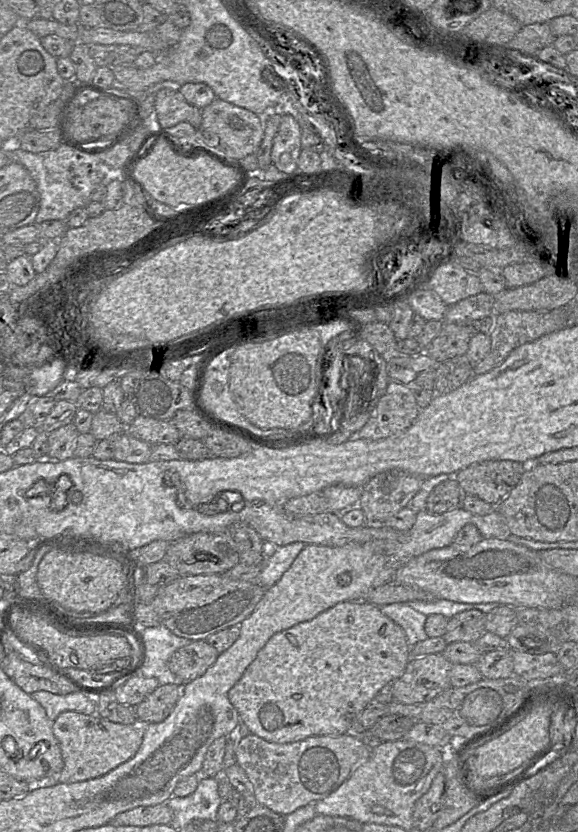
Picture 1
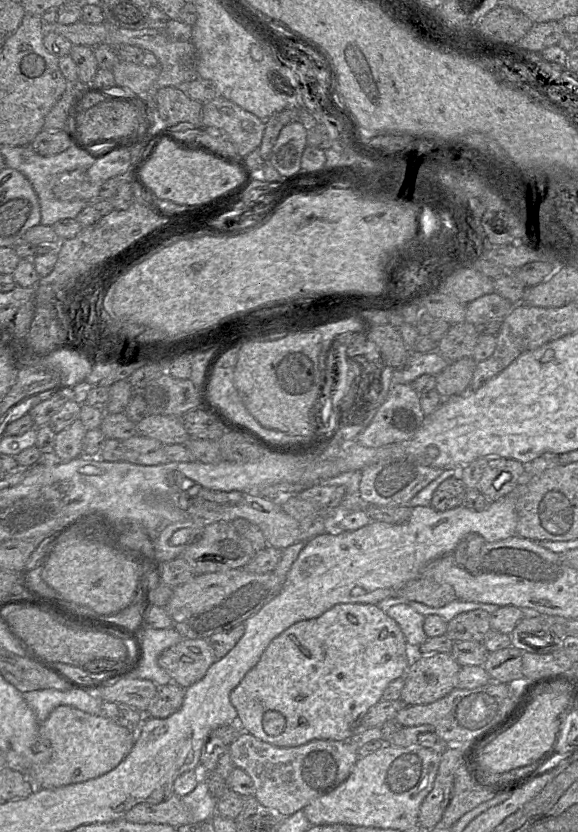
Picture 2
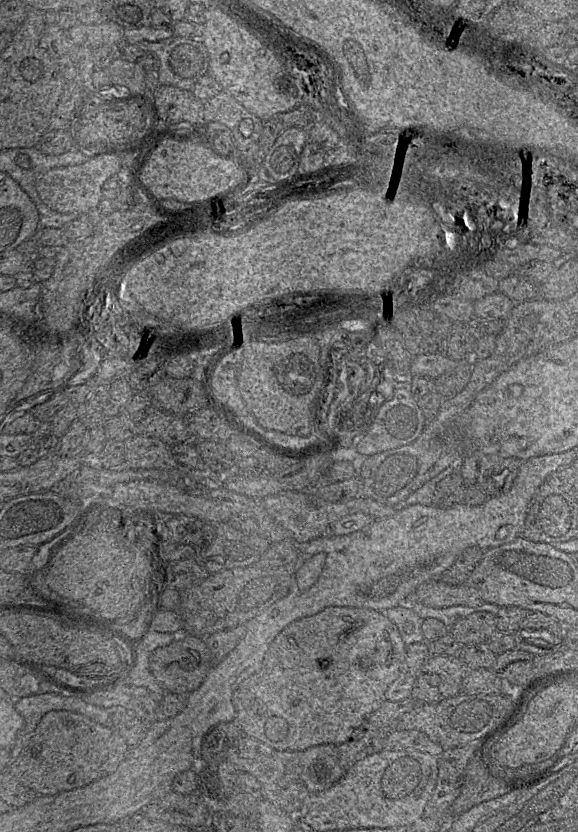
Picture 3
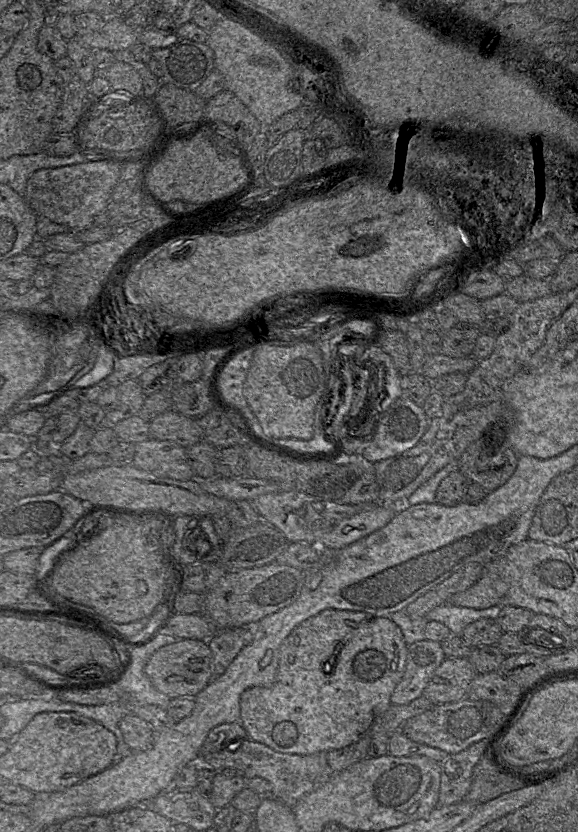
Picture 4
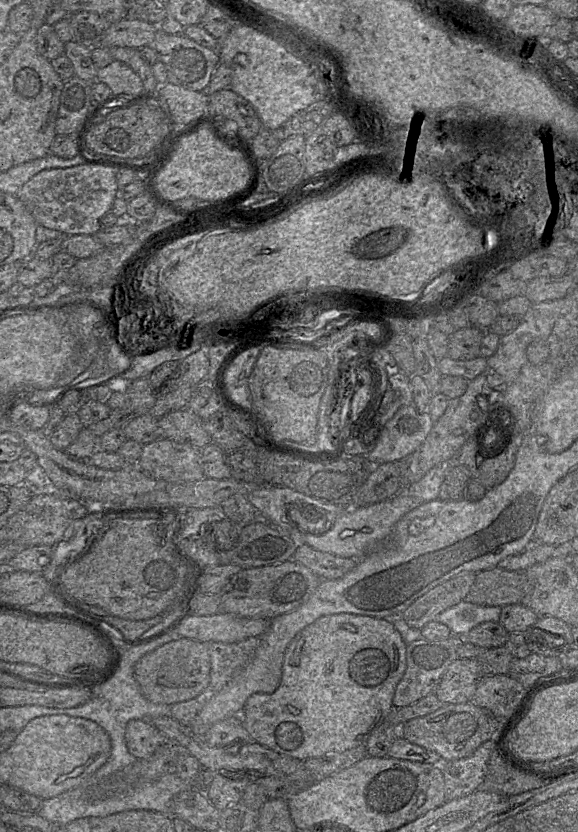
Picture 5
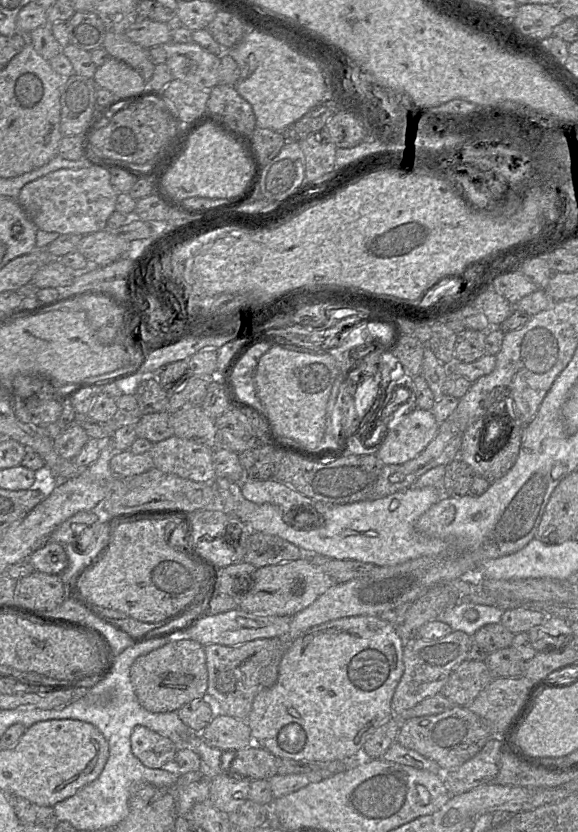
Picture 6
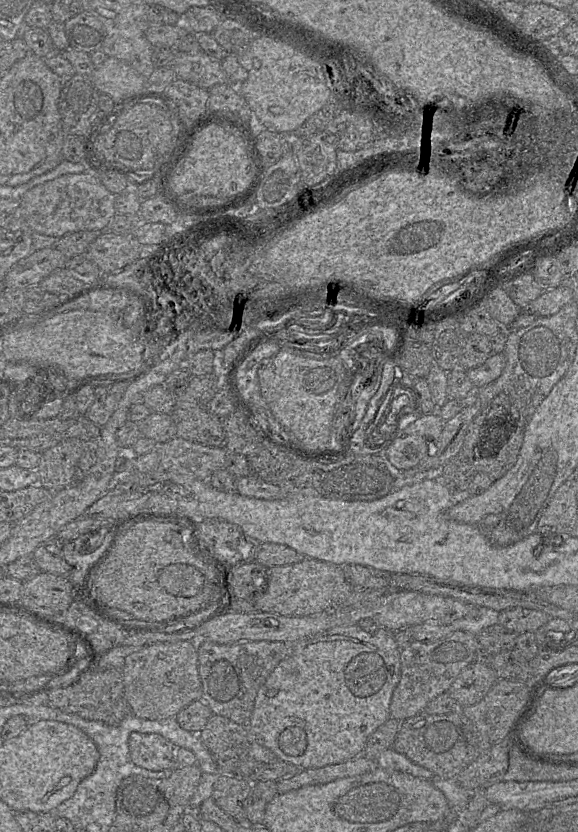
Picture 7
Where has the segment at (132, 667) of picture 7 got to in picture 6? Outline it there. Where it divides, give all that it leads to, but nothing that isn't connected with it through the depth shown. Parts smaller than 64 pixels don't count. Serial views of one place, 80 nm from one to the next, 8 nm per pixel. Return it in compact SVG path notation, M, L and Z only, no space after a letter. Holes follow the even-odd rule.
M186 637L141 655L130 667L130 680L140 705L149 712L177 711L193 699L206 696L207 668L204 646Z

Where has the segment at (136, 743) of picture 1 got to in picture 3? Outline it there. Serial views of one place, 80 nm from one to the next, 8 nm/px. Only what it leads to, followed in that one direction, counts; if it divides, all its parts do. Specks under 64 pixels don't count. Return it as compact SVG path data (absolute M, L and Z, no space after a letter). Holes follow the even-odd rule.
M53 710L47 712L38 723L37 727L28 735L22 735L21 731L17 736L17 740L11 750L11 760L6 771L8 771L12 776L14 776L23 785L30 788L38 795L53 795L64 790L68 790L74 787L85 785L103 775L113 772L120 762L123 760L129 747L125 739L112 727L99 724L98 722L92 720L91 718L72 711L67 710Z

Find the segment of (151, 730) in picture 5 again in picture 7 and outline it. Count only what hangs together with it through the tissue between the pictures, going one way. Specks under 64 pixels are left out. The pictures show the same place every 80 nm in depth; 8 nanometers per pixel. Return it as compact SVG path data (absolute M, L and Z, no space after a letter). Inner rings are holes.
M132 732L128 746L132 761L145 769L173 770L177 766L177 748L159 734Z

